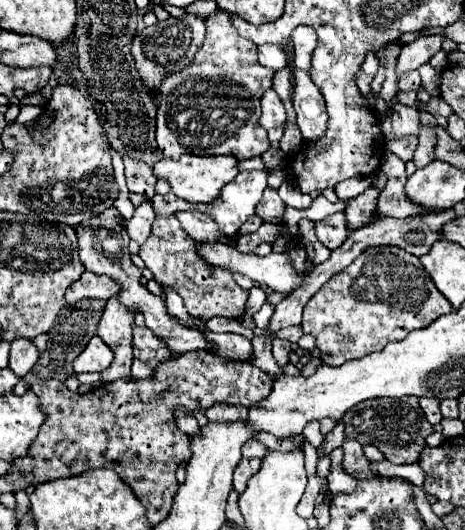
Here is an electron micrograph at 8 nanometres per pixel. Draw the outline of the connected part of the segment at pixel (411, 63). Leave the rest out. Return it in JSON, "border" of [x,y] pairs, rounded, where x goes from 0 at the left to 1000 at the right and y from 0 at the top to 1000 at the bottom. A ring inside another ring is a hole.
{"border":[[[955,62],[942,66],[925,66],[925,70],[903,70],[890,81],[865,85],[865,100],[856,108],[856,123],[852,123],[852,138],[873,138],[886,130],[899,130],[908,119],[920,119],[920,111],[951,92],[951,74]]]}

